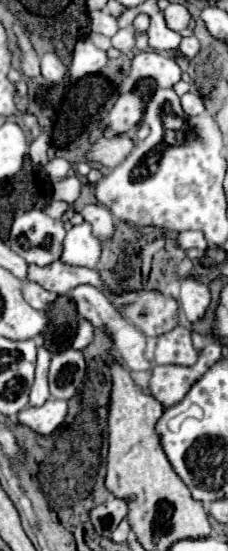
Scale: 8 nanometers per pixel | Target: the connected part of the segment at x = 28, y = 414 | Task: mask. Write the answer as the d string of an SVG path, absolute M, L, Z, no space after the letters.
M48 399L42 407L26 407L18 413L18 423L34 429L40 435L50 435L60 427L68 411L66 401Z

